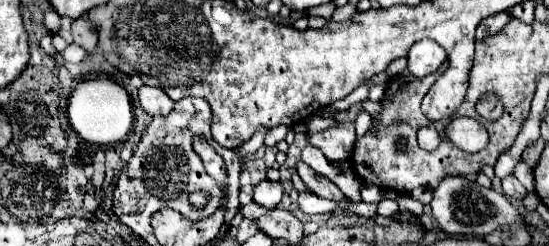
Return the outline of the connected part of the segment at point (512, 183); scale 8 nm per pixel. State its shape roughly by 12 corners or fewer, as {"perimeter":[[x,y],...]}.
{"perimeter":[[513,175],[503,179],[507,197],[523,199],[527,189]]}

